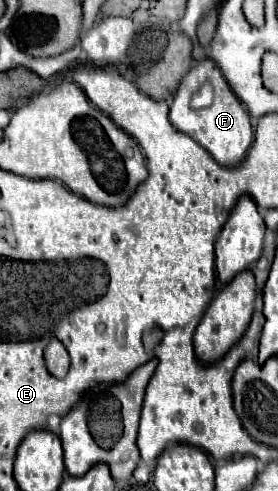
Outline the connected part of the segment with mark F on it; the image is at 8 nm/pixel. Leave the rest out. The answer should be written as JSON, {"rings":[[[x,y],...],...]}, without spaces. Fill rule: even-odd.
{"rings":[[[213,59],[197,61],[191,67],[191,71],[183,77],[177,93],[173,95],[169,119],[171,119],[171,123],[175,125],[177,131],[181,131],[181,133],[189,135],[191,139],[195,139],[221,165],[237,165],[247,155],[247,149],[253,143],[253,127],[251,127],[249,111],[235,97],[235,93],[227,85],[225,77],[221,75],[221,71],[219,71],[219,67],[215,65]],[[205,81],[209,81],[213,85],[213,89],[215,89],[213,103],[209,107],[205,107],[205,109],[191,109],[191,97],[199,91],[199,87]]]}

